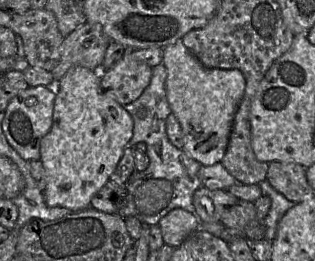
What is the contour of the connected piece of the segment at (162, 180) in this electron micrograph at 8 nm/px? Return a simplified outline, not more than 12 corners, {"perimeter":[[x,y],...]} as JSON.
{"perimeter":[[167,69],[123,106],[130,146],[147,145],[148,167],[125,186],[122,218],[158,225],[176,208],[196,216],[202,165],[166,133]]}

